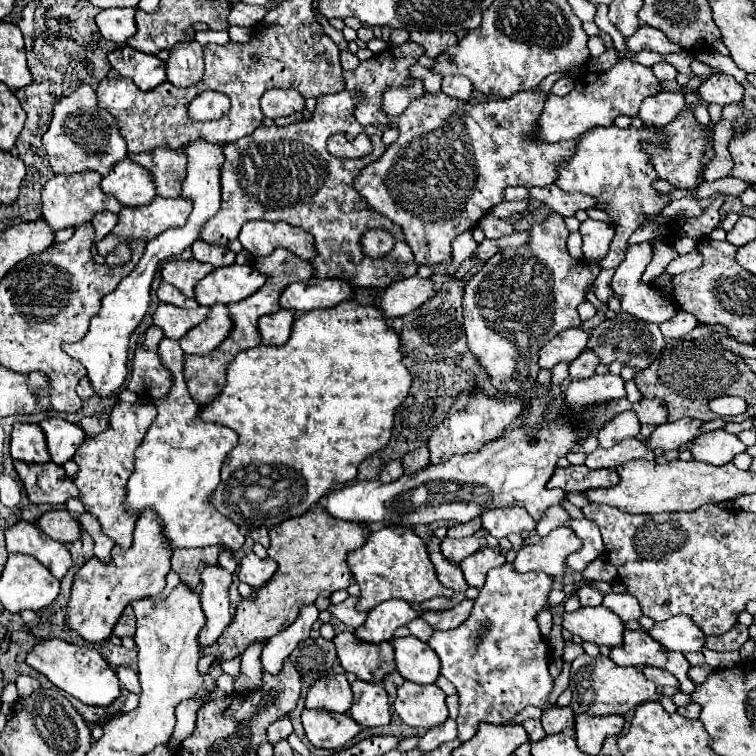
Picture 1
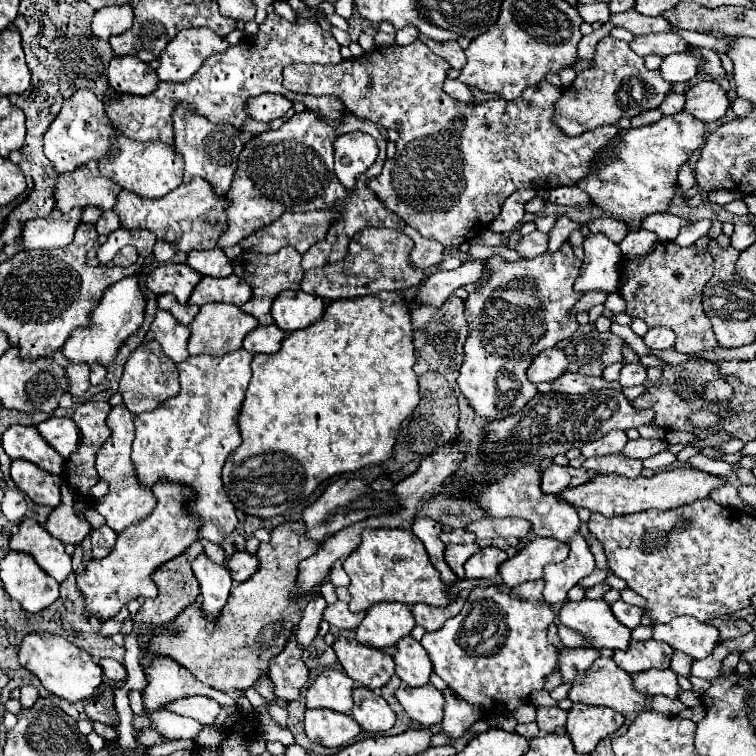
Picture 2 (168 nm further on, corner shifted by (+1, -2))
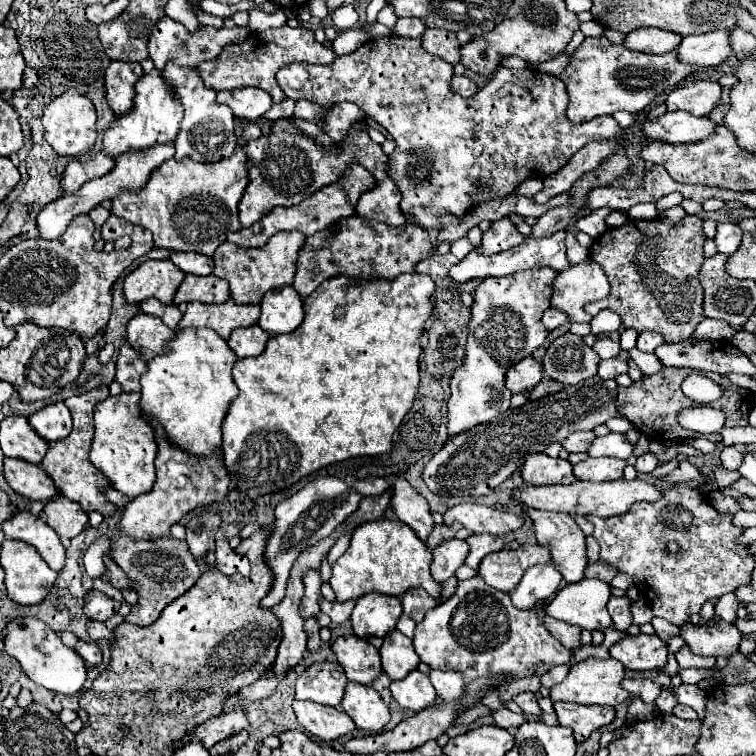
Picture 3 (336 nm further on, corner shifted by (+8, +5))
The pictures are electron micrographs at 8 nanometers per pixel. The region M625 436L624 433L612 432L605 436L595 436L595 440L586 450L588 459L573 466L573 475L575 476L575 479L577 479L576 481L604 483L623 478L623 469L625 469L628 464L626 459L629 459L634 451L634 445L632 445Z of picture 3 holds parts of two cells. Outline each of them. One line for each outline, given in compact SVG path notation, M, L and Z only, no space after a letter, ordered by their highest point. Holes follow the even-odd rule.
M608 433L605 436L595 436L591 446L587 448L588 457L614 457L618 459L629 459L633 453L634 445L629 442L624 433Z
M597 457L585 459L573 466L576 481L604 483L623 478L623 472L628 463L626 460L614 457Z

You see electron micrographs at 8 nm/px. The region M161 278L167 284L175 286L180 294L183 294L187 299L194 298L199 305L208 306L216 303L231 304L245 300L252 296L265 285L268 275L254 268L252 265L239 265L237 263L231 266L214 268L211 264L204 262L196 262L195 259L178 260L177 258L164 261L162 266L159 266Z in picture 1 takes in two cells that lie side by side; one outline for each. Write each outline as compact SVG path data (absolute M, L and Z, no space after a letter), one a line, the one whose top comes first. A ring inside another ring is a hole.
M172 258L164 261L159 269L164 282L172 284L180 294L191 299L195 297L195 285L198 285L201 279L210 274L214 267L204 262L196 262L195 259L178 260Z
M239 265L214 268L210 274L195 285L195 297L199 305L216 303L231 304L245 300L265 285L268 275L252 265Z

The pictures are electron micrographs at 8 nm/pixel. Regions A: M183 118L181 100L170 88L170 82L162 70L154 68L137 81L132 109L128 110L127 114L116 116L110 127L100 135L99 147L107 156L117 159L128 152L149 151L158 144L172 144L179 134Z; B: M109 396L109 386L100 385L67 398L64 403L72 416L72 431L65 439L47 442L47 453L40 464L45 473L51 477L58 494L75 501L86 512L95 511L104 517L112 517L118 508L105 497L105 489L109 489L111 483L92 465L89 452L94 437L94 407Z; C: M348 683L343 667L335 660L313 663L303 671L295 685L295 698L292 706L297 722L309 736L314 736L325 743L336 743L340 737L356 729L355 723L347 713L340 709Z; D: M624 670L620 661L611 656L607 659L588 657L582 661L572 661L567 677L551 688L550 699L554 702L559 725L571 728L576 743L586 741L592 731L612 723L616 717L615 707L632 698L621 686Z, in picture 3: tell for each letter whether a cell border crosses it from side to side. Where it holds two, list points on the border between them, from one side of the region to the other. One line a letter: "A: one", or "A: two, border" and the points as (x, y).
A: one
B: one
C: two, border (294, 700), (309, 700), (338, 707)
D: two, border (554, 702), (572, 701), (588, 705), (608, 705), (614, 708)

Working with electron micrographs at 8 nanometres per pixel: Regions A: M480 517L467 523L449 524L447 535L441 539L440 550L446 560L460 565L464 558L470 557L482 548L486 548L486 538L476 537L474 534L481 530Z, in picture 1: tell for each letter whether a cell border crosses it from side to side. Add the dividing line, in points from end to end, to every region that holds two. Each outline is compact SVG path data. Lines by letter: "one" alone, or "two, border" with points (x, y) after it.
A: two, border (474, 535), (460, 538), (446, 537)

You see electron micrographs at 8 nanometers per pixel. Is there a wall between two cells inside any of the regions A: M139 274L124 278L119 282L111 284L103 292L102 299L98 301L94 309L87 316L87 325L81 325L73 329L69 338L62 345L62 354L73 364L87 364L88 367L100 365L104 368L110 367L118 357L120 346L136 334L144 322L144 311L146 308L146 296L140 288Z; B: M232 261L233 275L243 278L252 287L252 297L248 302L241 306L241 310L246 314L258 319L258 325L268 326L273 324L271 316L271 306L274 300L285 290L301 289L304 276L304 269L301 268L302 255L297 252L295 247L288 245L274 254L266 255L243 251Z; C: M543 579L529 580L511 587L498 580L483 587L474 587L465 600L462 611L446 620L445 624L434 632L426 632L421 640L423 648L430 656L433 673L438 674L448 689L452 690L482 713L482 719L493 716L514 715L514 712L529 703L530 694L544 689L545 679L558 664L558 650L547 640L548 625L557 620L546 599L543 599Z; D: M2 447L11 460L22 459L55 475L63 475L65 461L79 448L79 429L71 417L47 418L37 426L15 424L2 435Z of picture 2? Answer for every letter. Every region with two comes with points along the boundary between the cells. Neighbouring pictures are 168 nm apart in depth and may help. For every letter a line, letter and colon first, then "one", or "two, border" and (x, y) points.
A: one
B: one
C: one
D: two, border (37, 426), (37, 431), (41, 437), (65, 460)

